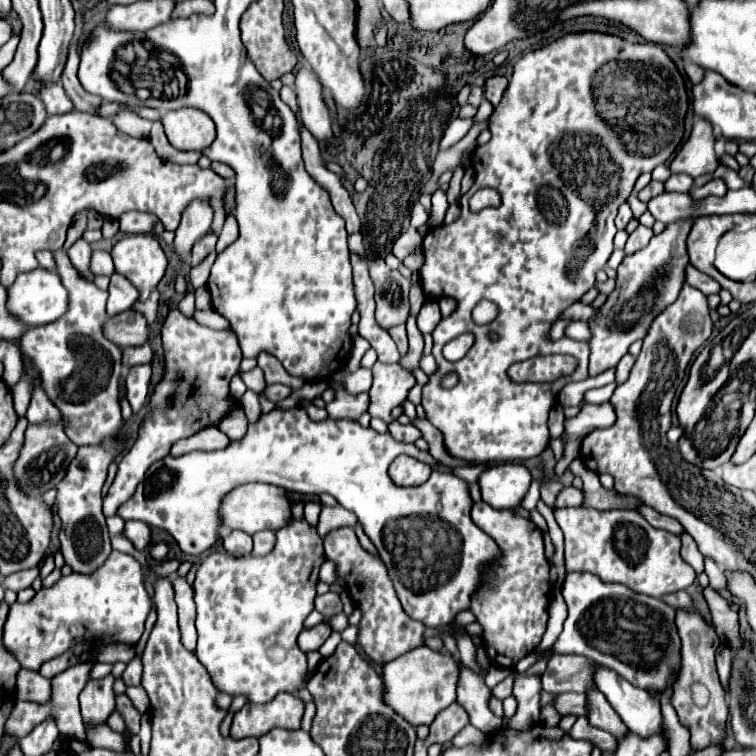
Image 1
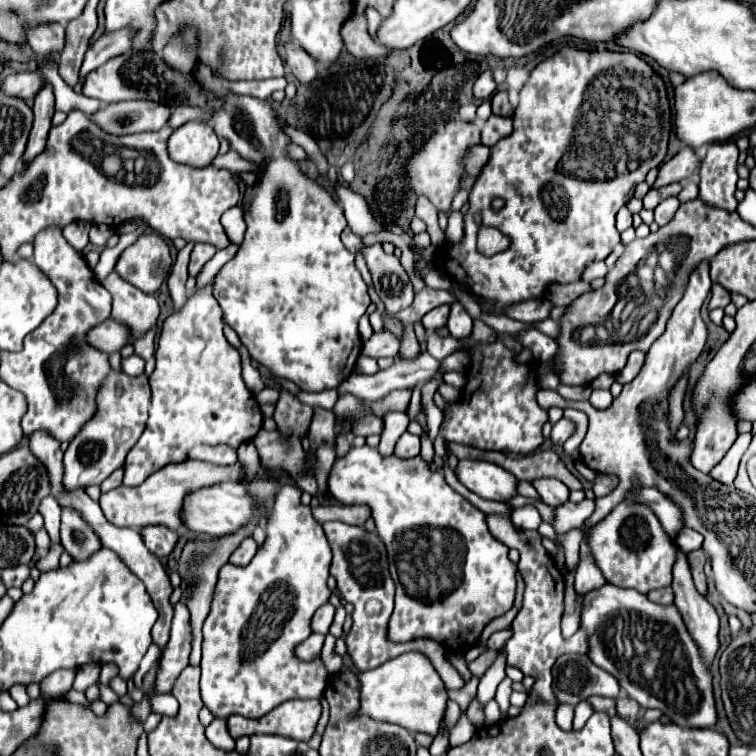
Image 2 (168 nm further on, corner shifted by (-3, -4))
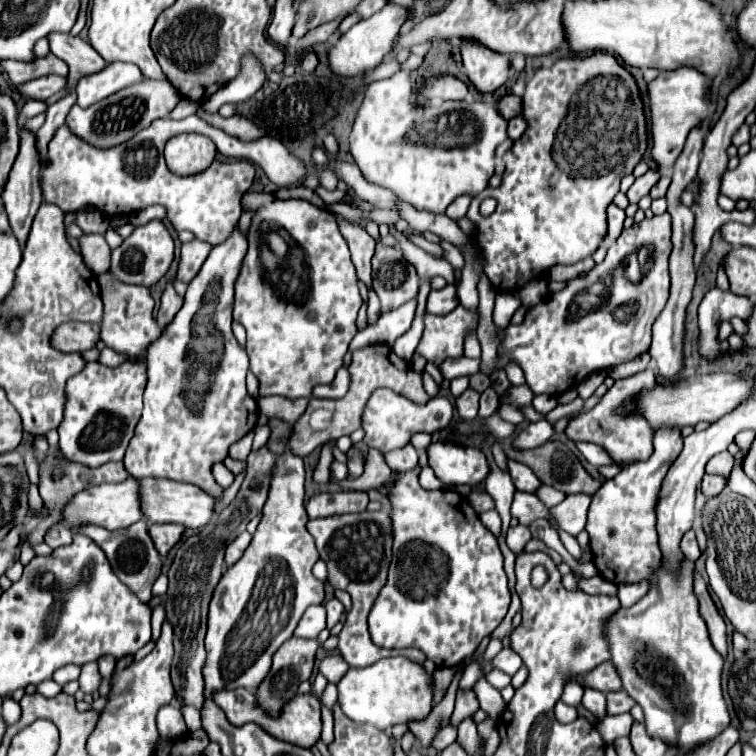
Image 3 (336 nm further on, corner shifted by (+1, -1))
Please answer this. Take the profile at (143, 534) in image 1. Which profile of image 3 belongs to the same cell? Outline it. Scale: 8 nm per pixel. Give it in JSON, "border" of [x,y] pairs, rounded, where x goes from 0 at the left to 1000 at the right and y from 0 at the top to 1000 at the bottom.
{"border":[[[202,693],[198,694],[198,710],[209,726],[209,731],[218,737],[222,729],[238,716],[241,705],[246,702],[246,697],[238,693]]]}

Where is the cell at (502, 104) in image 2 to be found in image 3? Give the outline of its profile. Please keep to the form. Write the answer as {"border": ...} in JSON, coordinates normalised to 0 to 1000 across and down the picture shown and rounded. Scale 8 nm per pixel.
{"border":[[[669,126],[669,128],[664,128],[659,144],[661,144],[667,157],[677,157],[677,155],[690,149],[690,131],[683,126]]]}

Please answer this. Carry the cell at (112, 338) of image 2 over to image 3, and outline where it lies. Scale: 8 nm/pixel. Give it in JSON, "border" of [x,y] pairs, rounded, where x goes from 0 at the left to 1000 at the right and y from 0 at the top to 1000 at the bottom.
{"border":[[[82,427],[71,438],[71,459],[77,464],[90,464],[90,467],[106,467],[114,462],[122,462],[127,456],[132,430],[127,427]]]}

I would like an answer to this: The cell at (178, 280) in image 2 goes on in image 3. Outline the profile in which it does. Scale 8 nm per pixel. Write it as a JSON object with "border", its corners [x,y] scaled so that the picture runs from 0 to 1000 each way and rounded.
{"border":[[[222,374],[217,390],[214,390],[214,401],[212,401],[212,409],[209,409],[209,417],[206,417],[206,425],[209,425],[209,433],[217,435],[230,419],[233,414],[241,409],[241,393],[233,390],[230,380]]]}

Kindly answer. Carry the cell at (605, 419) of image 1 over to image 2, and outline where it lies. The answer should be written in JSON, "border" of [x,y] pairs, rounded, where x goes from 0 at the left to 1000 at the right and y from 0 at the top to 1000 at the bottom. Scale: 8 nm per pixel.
{"border":[[[743,553],[741,558],[735,558],[730,563],[730,585],[733,587],[746,587],[759,574],[759,569],[762,569],[762,561],[751,553]]]}

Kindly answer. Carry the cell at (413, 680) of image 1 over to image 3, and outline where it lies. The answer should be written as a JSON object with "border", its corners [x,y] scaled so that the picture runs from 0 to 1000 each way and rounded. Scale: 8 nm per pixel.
{"border":[[[513,869],[484,885],[460,885],[452,901],[447,901],[447,933],[452,943],[474,956],[489,956],[503,964],[513,964],[524,956],[540,956],[545,951],[561,951],[571,940],[569,893],[558,880],[537,869]]]}

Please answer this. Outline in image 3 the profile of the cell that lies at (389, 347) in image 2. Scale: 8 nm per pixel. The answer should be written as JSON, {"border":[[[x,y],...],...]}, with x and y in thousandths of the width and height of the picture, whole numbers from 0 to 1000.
{"border":[[[487,382],[487,422],[489,422],[489,430],[500,422],[500,417],[503,417],[500,390],[495,388],[495,382]]]}

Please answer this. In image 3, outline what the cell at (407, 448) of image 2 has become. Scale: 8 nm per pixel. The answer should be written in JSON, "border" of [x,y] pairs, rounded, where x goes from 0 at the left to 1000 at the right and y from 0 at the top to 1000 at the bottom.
{"border":[[[540,586],[537,591],[532,594],[524,594],[524,597],[516,597],[508,602],[513,618],[521,623],[521,626],[532,626],[532,623],[542,623],[553,615],[553,599],[550,594]]]}

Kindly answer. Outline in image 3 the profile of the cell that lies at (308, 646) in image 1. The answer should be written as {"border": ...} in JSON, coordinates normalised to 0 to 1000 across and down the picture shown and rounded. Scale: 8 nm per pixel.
{"border":[[[386,843],[381,845],[365,864],[360,872],[360,882],[352,893],[352,898],[341,906],[339,911],[339,933],[352,940],[357,948],[368,948],[373,935],[394,917],[394,906],[399,901],[407,901],[413,888],[415,888],[415,866],[421,858],[421,848],[418,845],[394,845]]]}

